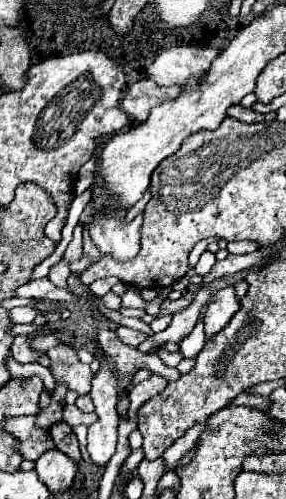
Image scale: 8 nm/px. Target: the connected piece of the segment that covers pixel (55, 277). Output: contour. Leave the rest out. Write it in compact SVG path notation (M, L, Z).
M61 258L61 260L54 265L48 275L48 279L56 286L60 288L67 288L67 279L70 275L70 268L68 262Z

